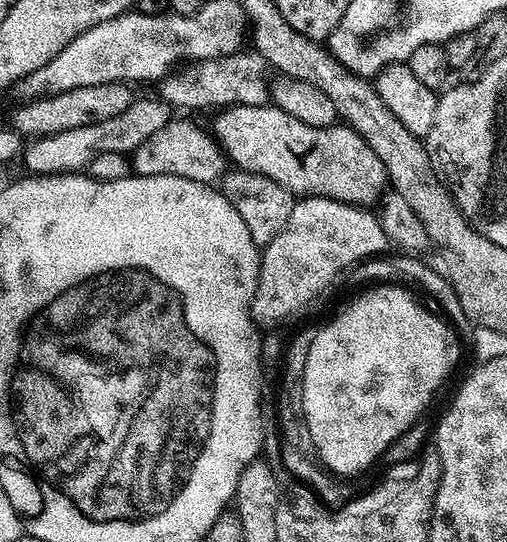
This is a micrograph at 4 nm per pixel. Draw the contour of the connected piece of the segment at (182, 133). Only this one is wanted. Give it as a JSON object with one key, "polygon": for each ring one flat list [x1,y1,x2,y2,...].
{"polygon":[[169,120,165,126,158,128,154,136,146,136,142,144,130,155,130,170,133,175,146,176,178,176,195,182,216,184,226,173,224,151,215,139,195,126,192,122,176,122]]}

